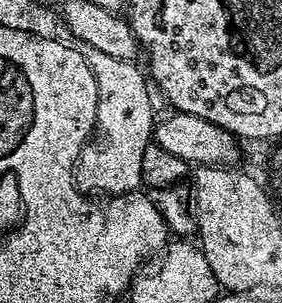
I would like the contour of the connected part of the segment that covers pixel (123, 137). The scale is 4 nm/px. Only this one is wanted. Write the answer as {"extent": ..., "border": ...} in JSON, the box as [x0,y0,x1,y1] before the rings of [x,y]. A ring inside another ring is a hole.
{"extent":[76,42,155,195],"border":[[[78,42],[76,48],[87,61],[97,82],[95,127],[99,135],[101,131],[101,144],[98,145],[97,152],[84,156],[85,171],[93,178],[95,186],[102,187],[113,195],[121,195],[124,191],[136,192],[142,186],[143,153],[149,148],[155,135],[153,99],[149,96],[151,87],[147,82],[146,72],[142,68],[140,71],[136,62],[111,57],[94,49],[92,45]]]}

